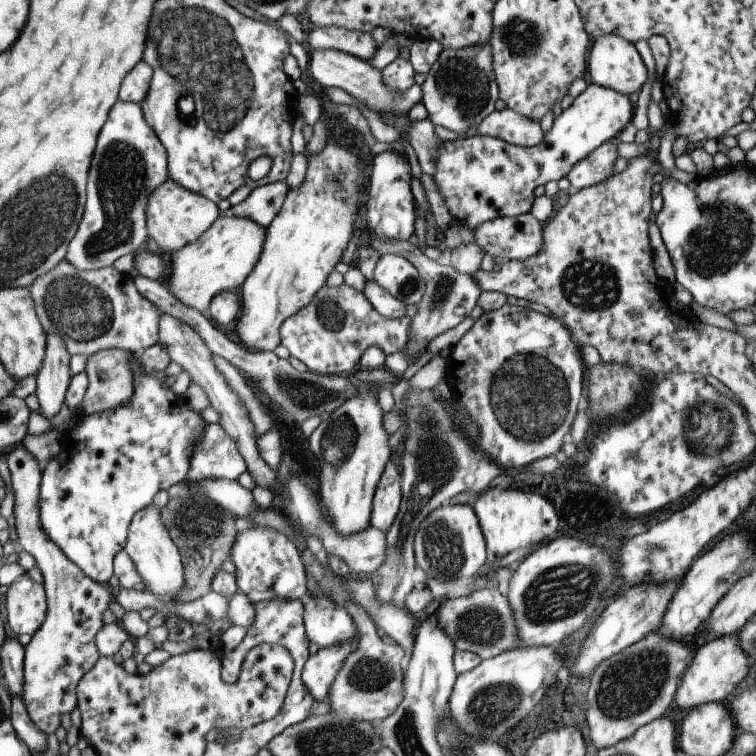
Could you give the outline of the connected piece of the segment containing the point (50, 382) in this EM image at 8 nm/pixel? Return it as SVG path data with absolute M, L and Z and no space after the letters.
M46 335L44 355L36 372L34 393L41 416L47 420L50 420L64 403L64 394L70 381L69 357L64 342L57 335Z

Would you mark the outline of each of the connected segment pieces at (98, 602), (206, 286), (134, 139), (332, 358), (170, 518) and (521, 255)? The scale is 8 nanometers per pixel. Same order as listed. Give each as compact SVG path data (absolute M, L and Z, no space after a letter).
M17 443L4 455L13 491L13 524L17 548L32 556L39 568L46 598L46 612L41 626L24 646L20 699L29 720L45 736L59 728L59 716L76 707L75 685L98 659L94 636L101 628L101 614L112 600L109 587L87 578L50 538L39 522L38 490L40 468L35 457Z
M217 217L193 242L170 252L167 287L171 298L207 314L211 297L223 290L237 291L259 258L265 229L241 217Z
M117 100L107 113L107 122L103 124L96 138L91 157L91 168L87 174L86 201L82 217L76 226L75 234L66 248L64 260L77 270L91 270L112 266L113 261L123 254L144 249L148 240L146 233L145 205L147 195L168 178L166 152L155 133L147 126L139 104Z
M345 283L339 286L330 287L326 284L314 294L314 297L294 315L286 318L278 328L280 344L285 346L290 356L298 358L305 364L309 371L322 375L348 376L357 362L359 356L369 346L377 346L385 356L392 352L402 352L406 343L406 330L410 318L407 316L388 319L381 316L365 298L365 295Z
M202 495L170 498L159 510L161 522L182 556L184 585L173 602L188 603L201 598L210 590L213 573L230 558L229 551L241 524L229 511L215 506Z
M529 211L517 217L494 218L472 230L473 243L492 258L522 261L539 250L542 225Z

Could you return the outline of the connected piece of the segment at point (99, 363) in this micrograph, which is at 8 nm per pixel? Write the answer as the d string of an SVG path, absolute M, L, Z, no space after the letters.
M107 349L86 356L84 371L88 380L87 390L79 404L80 414L93 414L115 408L129 400L132 393L132 372L128 360L129 352L121 349Z

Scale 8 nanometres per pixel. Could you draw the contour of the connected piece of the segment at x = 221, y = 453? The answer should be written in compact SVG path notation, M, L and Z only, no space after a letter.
M215 423L208 425L190 458L185 480L236 479L246 471L246 462L235 441Z

